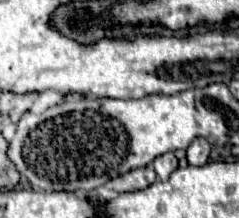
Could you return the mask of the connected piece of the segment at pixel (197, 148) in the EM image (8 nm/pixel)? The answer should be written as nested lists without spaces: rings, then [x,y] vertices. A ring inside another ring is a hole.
[[[196,138],[190,148],[186,150],[186,156],[188,156],[188,162],[192,166],[202,166],[208,162],[208,156],[210,156],[210,144],[204,140],[204,138]]]

